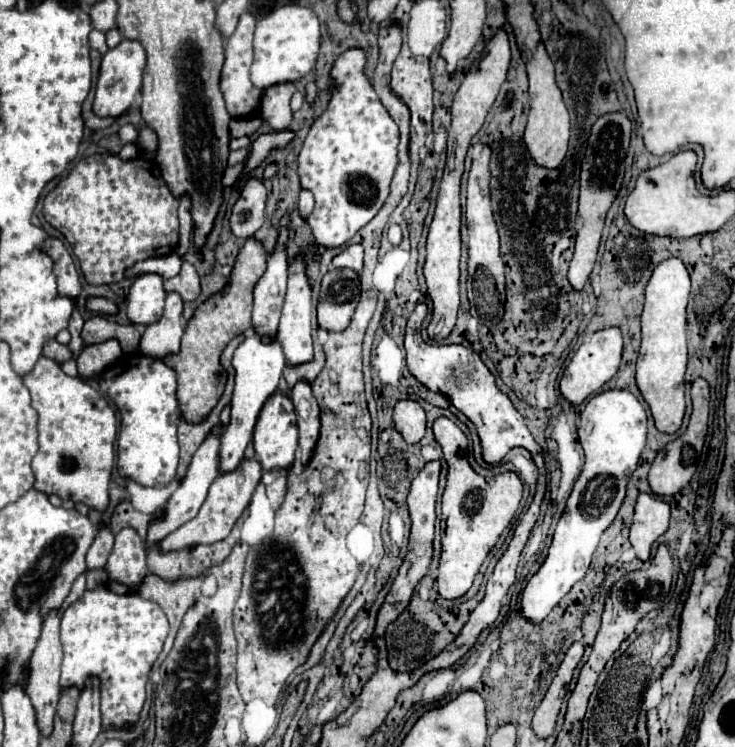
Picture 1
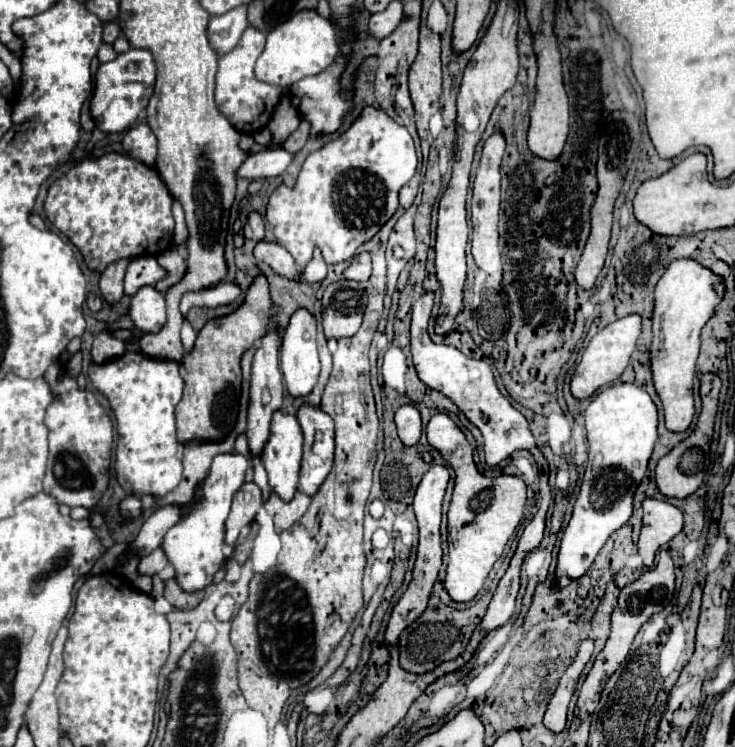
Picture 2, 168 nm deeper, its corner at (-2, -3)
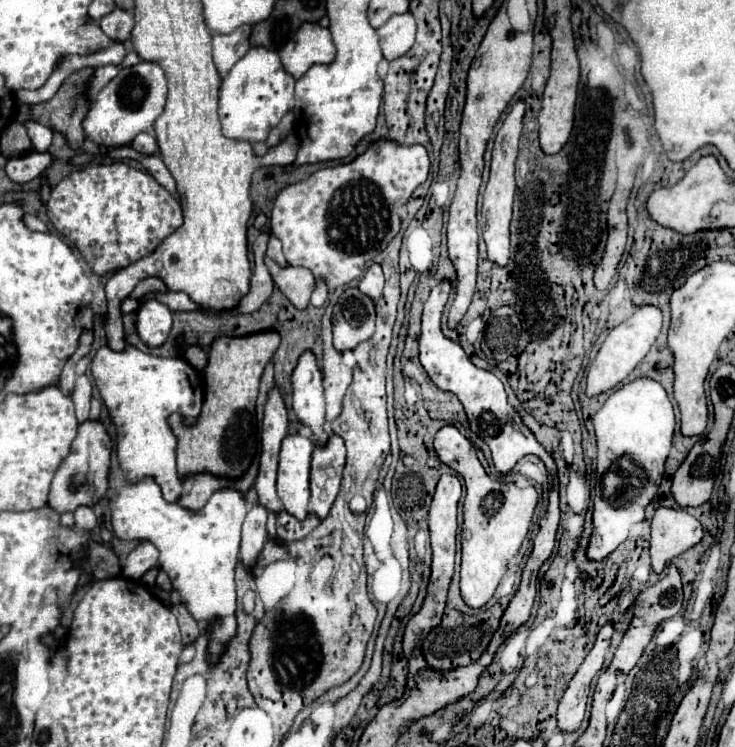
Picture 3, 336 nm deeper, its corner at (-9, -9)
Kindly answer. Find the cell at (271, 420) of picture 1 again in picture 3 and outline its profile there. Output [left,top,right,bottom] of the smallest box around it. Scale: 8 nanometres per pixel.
[278,433,314,521]

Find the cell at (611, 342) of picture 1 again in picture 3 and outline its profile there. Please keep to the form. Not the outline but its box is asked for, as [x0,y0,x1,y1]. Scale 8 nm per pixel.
[586,305,662,397]

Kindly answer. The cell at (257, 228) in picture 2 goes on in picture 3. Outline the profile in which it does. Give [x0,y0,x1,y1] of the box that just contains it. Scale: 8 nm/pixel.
[266,235,288,267]

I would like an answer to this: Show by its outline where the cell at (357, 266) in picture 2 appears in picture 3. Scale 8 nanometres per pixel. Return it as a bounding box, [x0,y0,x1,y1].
[358,263,384,299]

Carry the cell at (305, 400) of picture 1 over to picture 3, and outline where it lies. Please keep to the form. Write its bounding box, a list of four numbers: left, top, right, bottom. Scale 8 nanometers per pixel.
[309,435,346,519]

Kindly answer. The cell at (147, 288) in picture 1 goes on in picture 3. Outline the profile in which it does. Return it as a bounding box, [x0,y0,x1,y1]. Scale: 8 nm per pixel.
[136,299,172,347]

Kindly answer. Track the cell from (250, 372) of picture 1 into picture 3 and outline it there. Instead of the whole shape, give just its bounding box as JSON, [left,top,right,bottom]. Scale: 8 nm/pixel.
[112,477,248,665]

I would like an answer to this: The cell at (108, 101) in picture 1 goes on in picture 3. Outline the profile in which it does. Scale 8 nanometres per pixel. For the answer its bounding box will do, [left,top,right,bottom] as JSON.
[84,61,166,147]

